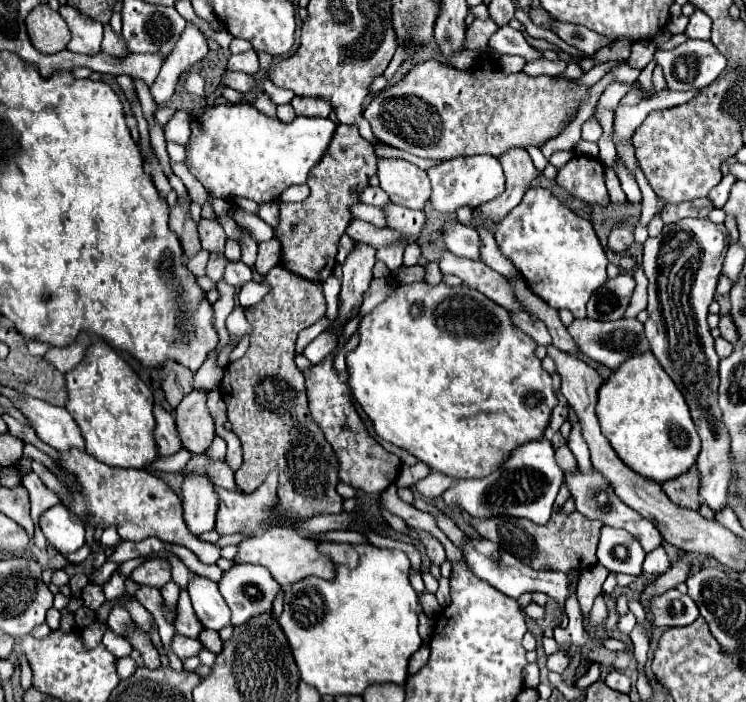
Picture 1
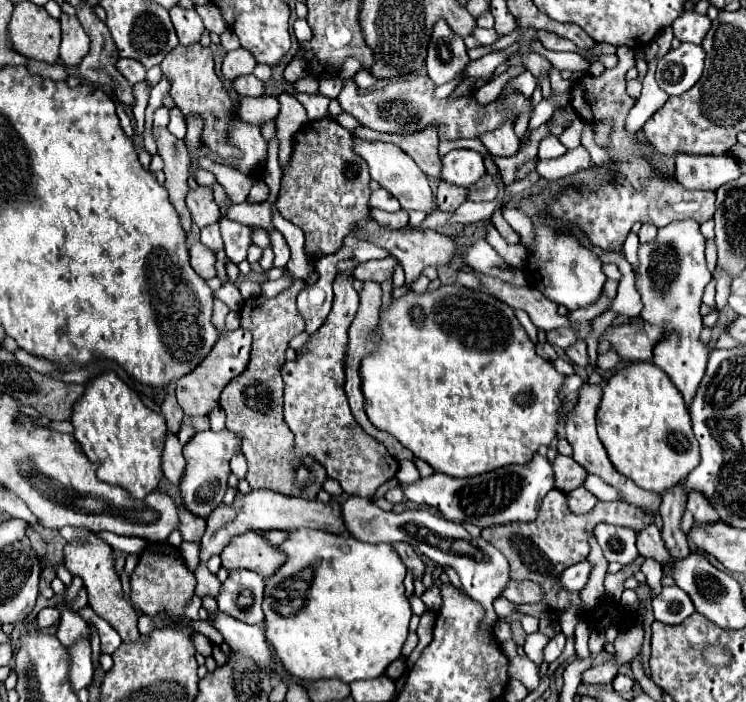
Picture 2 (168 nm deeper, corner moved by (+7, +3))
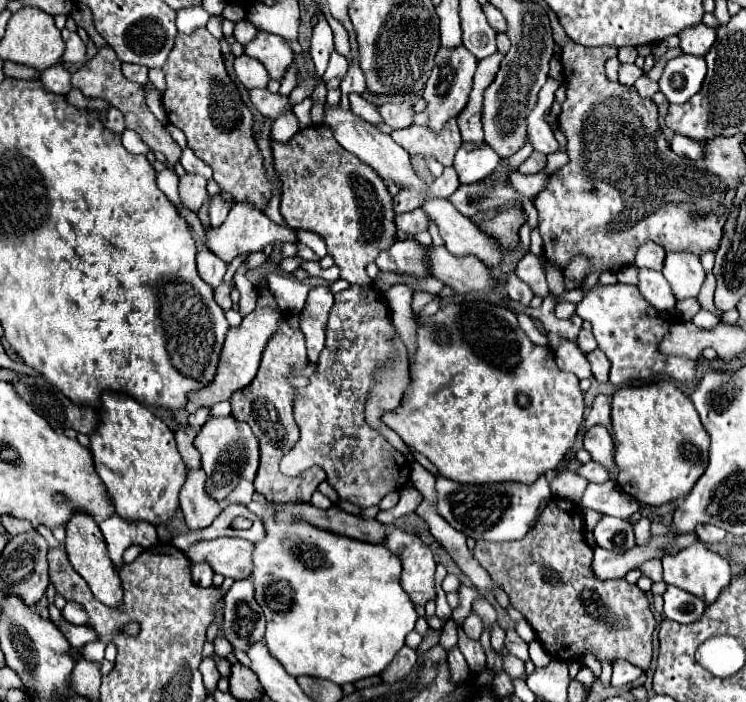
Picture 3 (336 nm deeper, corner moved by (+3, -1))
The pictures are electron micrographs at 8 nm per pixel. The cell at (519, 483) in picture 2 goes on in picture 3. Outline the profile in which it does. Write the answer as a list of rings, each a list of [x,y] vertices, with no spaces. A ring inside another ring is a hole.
[[[541,475],[535,483],[489,483],[489,485],[463,485],[447,477],[437,477],[435,491],[439,501],[435,501],[435,511],[457,531],[473,539],[487,541],[515,541],[523,539],[527,531],[535,525],[539,513],[545,509],[553,497],[549,481]]]

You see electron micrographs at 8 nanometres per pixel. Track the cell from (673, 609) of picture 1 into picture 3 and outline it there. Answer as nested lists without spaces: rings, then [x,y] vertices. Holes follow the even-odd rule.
[[[667,585],[663,599],[665,599],[665,607],[663,607],[665,617],[671,621],[677,621],[677,623],[693,623],[705,611],[703,601],[699,601],[695,595],[687,593],[679,587]]]

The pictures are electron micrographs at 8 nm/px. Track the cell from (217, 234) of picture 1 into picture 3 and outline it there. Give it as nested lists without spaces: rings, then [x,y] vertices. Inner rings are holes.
[[[183,175],[179,179],[179,195],[183,205],[187,205],[191,211],[197,213],[205,203],[205,199],[209,199],[207,181],[199,175]]]

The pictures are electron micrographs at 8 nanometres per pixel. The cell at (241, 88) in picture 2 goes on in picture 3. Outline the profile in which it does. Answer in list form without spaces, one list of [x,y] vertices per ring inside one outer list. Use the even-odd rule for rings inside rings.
[[[251,89],[249,97],[251,97],[251,103],[257,107],[257,111],[271,119],[277,119],[289,107],[287,97],[271,93],[269,89]]]

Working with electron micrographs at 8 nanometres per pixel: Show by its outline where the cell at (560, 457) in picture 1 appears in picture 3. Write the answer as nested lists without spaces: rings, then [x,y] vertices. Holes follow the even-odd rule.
[[[593,461],[581,465],[581,467],[577,469],[577,473],[579,473],[581,477],[585,477],[587,481],[595,481],[595,483],[603,483],[603,481],[609,479],[607,473],[605,473],[605,469],[603,469],[599,463],[593,463]]]

